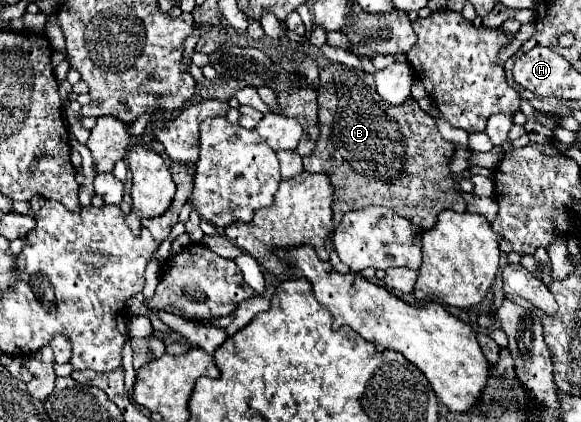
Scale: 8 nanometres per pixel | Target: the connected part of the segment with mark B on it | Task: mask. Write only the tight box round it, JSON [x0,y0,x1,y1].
[303,63,465,229]

